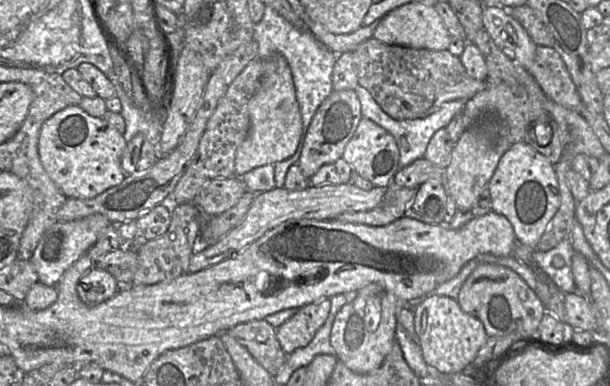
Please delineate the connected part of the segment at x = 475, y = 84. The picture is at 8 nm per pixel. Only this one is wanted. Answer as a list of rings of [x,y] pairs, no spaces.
[[[370,38],[352,50],[357,66],[358,84],[369,91],[381,109],[396,120],[424,118],[435,112],[443,103],[452,100],[468,100],[487,87],[486,80],[470,77],[459,57],[448,50],[435,51],[388,45]]]

